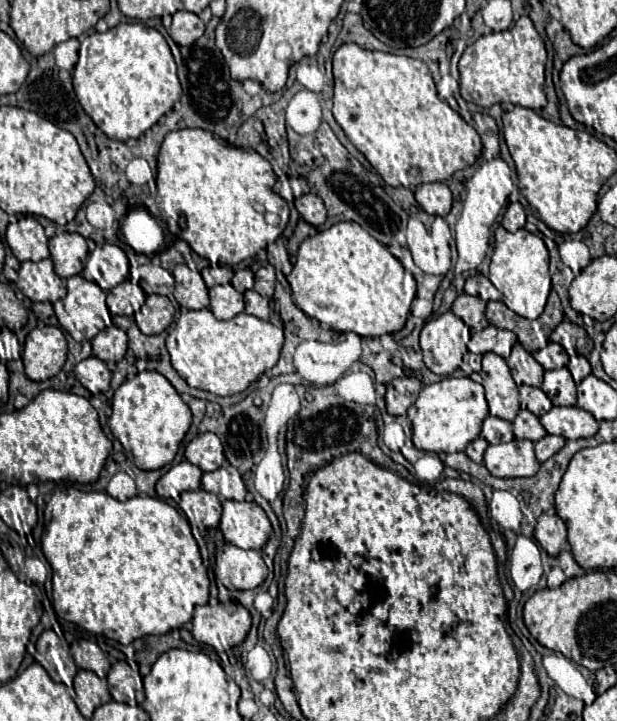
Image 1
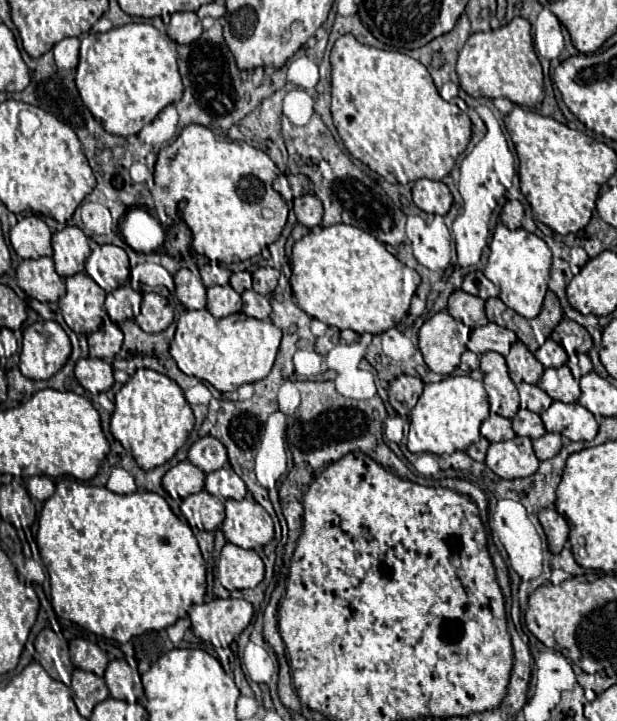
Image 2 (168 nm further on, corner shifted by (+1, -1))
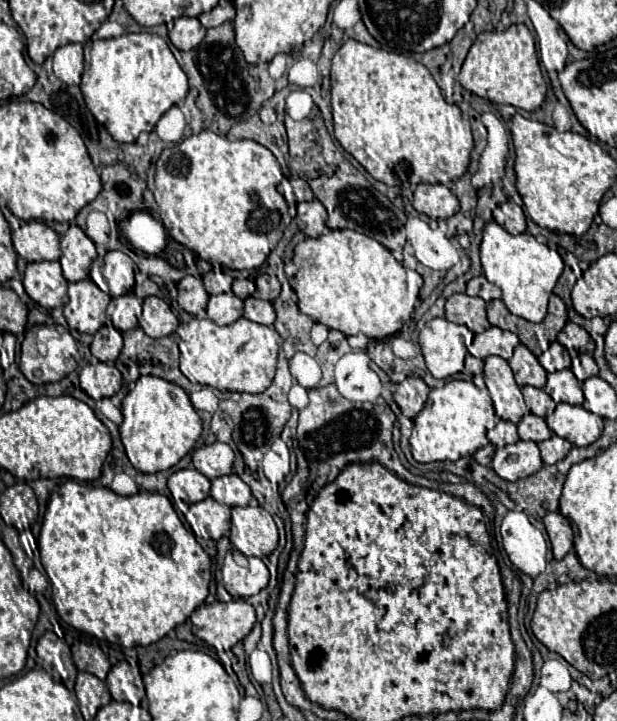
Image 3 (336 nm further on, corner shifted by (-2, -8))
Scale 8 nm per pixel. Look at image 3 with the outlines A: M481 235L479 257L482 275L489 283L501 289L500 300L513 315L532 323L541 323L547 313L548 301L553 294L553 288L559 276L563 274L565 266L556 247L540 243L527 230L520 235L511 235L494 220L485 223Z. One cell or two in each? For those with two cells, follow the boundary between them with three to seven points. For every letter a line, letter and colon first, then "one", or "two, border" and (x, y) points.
A: one

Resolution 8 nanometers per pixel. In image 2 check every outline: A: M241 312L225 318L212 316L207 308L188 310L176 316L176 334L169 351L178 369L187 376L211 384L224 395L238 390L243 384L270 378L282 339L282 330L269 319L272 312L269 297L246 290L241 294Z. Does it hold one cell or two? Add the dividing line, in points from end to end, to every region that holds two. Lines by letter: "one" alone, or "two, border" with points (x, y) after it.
A: two, border (241, 312), (258, 319), (268, 319)

